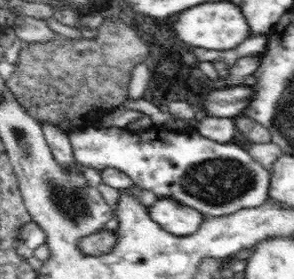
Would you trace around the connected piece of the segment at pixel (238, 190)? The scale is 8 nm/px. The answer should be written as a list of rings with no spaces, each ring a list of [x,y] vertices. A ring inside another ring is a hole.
[[[89,126],[69,134],[76,162],[82,168],[98,172],[105,168],[115,168],[130,177],[137,187],[146,192],[154,192],[159,199],[178,201],[194,209],[206,218],[229,216],[242,209],[261,208],[268,201],[270,189],[270,170],[255,161],[248,151],[232,142],[217,143],[206,139],[197,132],[182,135],[177,131],[155,131],[153,128],[137,133],[130,133],[125,128]]]

